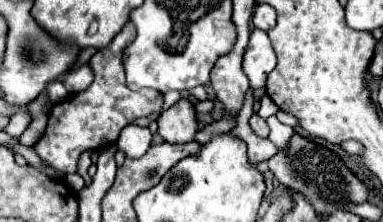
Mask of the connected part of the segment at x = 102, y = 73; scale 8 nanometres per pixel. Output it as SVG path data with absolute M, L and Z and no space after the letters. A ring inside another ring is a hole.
M127 22L125 28L113 38L113 42L95 52L89 60L89 66L93 70L93 84L83 90L83 92L77 92L73 96L67 96L63 102L59 104L53 104L53 108L49 110L49 124L47 124L47 130L45 134L39 138L39 142L33 146L37 150L37 154L47 162L51 164L55 170L63 172L63 174L75 174L77 172L77 162L79 162L79 156L85 152L85 150L99 150L99 148L105 148L109 144L115 144L115 140L119 138L119 132L127 126L127 124L133 124L135 120L139 118L145 118L149 114L161 114L163 110L163 96L161 92L157 90L139 90L139 92L133 92L127 88L125 84L125 70L123 70L123 50L127 44L131 44L131 40L135 40L135 26L133 22Z

